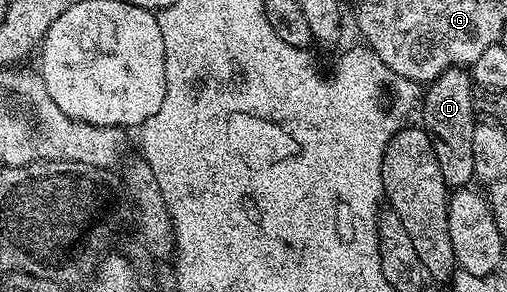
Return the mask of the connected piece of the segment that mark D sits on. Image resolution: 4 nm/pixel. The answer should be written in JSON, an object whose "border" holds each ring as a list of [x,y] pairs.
{"border":[[[463,67],[447,69],[437,80],[430,82],[426,89],[427,94],[423,97],[421,125],[431,137],[444,182],[451,191],[470,186],[476,180],[473,163],[473,131],[477,124],[476,90],[473,88],[471,74]]]}

